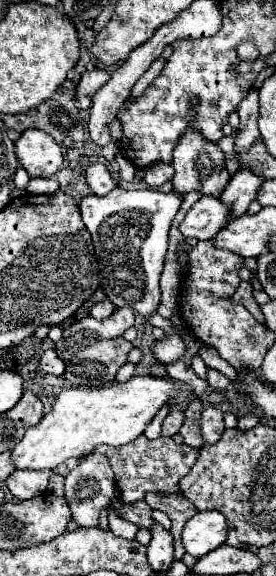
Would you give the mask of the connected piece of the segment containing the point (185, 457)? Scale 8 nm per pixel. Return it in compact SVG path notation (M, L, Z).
M140 435L132 443L120 445L120 447L100 445L96 447L96 453L104 455L110 461L110 467L114 471L114 479L118 485L120 501L128 505L138 499L144 499L146 493L180 495L180 479L192 469L192 463L198 459L200 449L184 443L176 445L170 437L158 437L150 441L148 437Z

